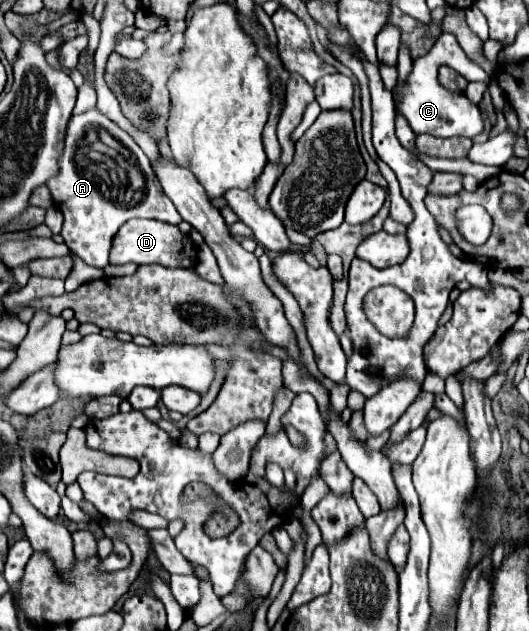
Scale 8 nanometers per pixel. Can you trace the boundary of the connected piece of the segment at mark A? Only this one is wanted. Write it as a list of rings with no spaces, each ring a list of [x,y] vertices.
[[[98,107],[70,117],[68,129],[66,129],[66,139],[64,139],[64,153],[60,157],[60,171],[56,177],[50,177],[46,181],[46,187],[52,193],[54,205],[64,215],[64,243],[84,263],[94,265],[94,267],[108,265],[112,237],[118,233],[118,229],[128,219],[146,217],[146,219],[158,219],[158,221],[164,221],[170,225],[178,225],[182,221],[174,203],[162,191],[162,187],[156,179],[156,173],[152,171],[150,161],[144,155],[144,151],[124,129],[120,129],[114,121],[110,121],[106,115],[102,115],[98,111]]]

